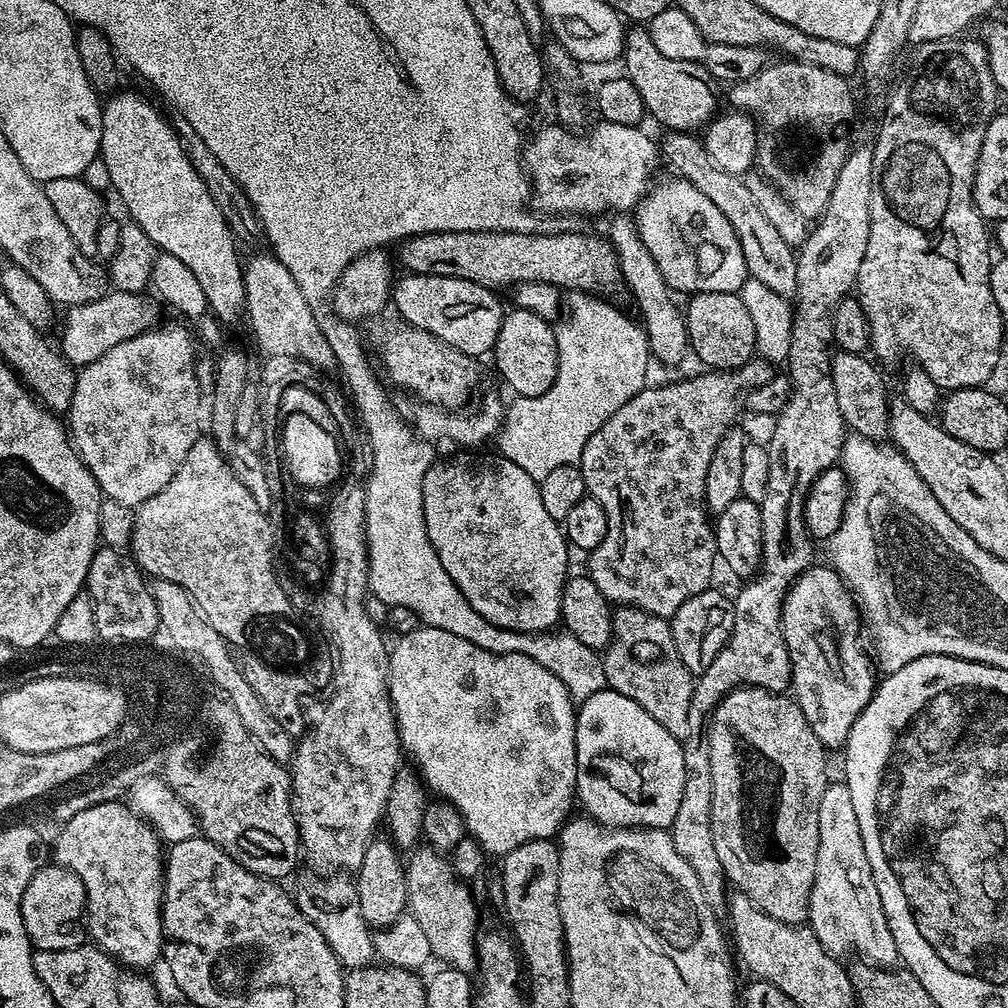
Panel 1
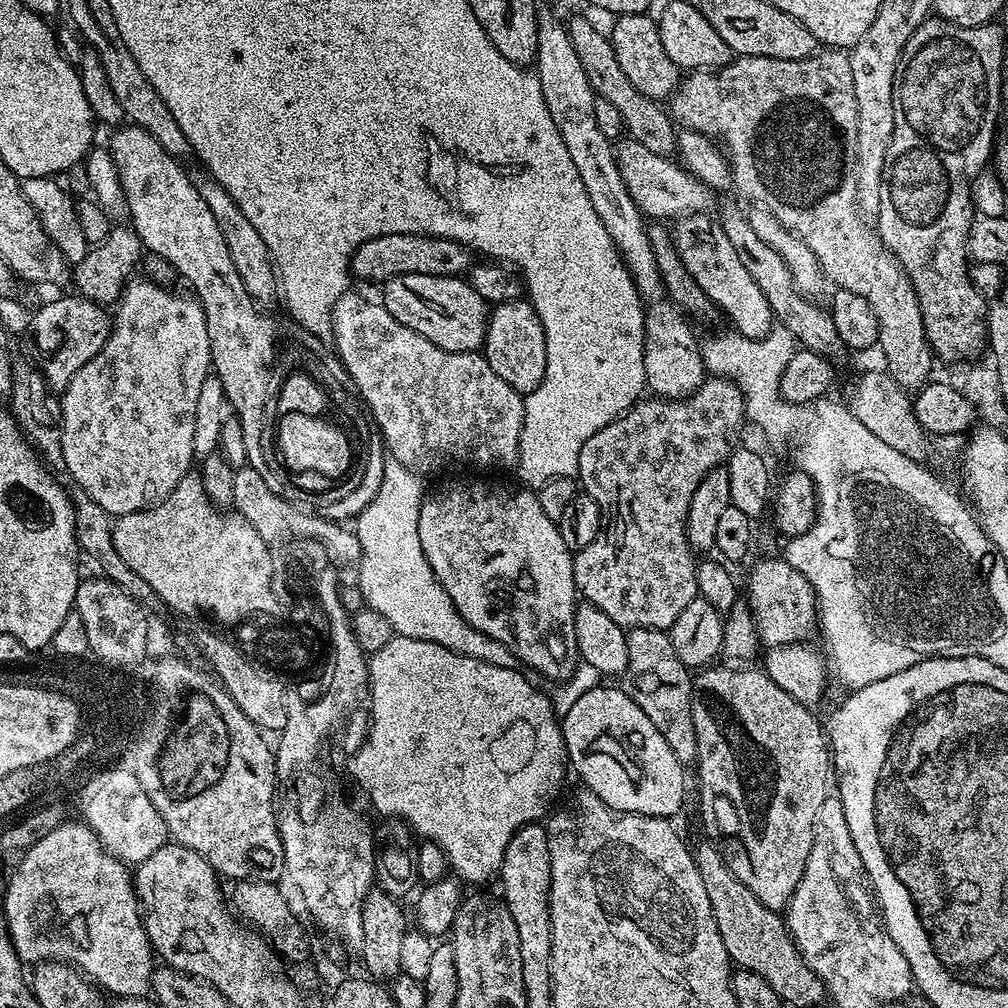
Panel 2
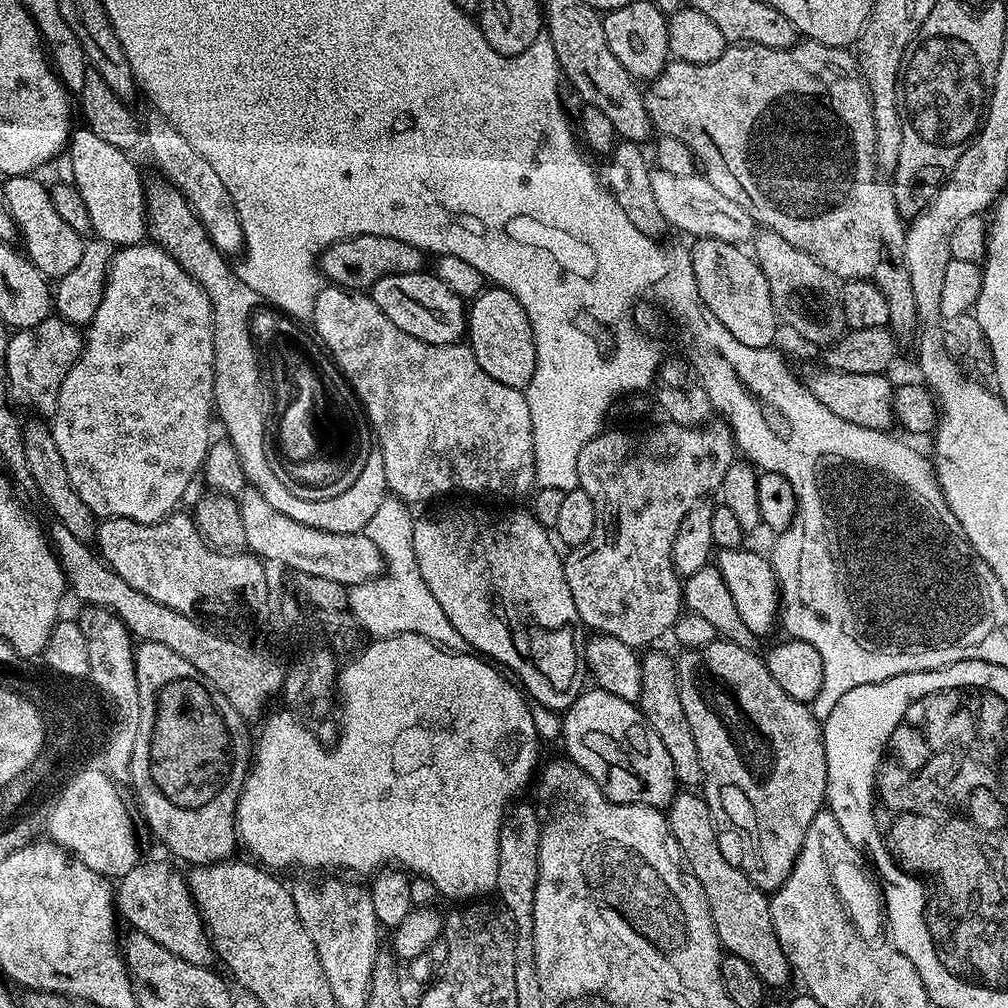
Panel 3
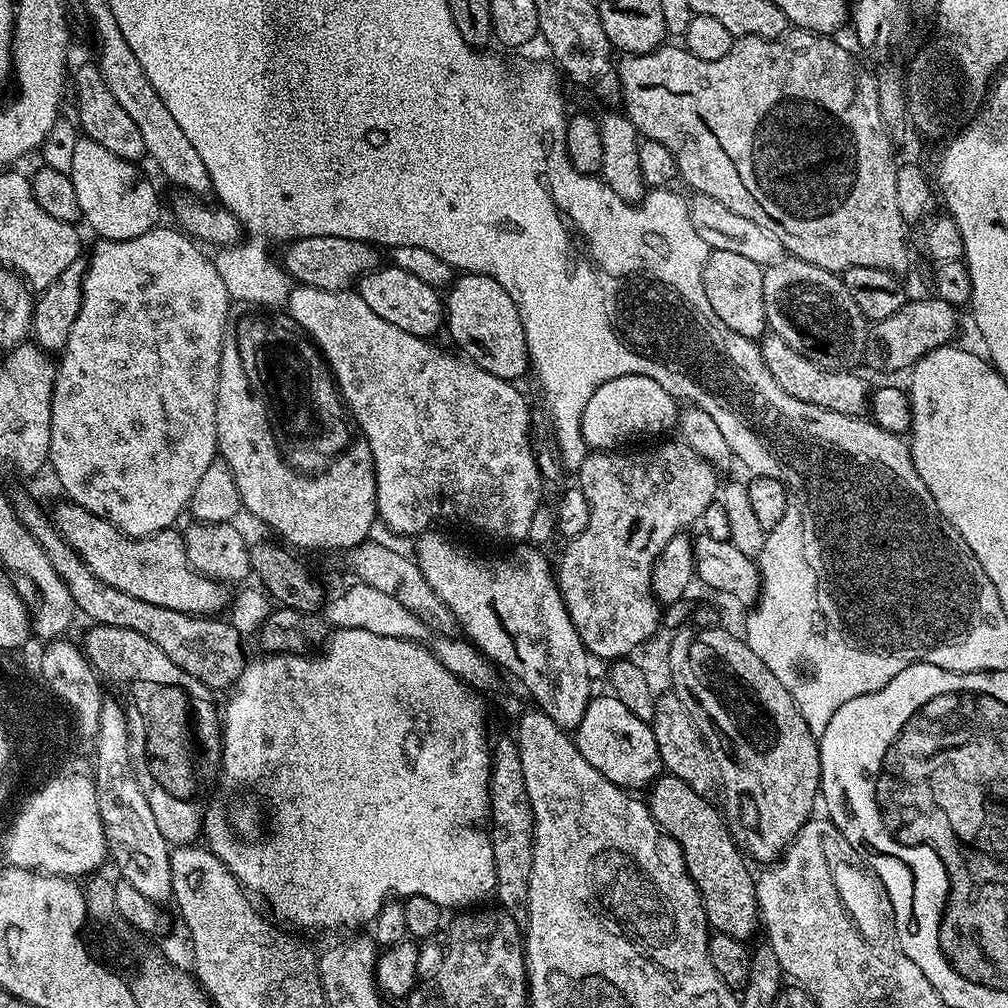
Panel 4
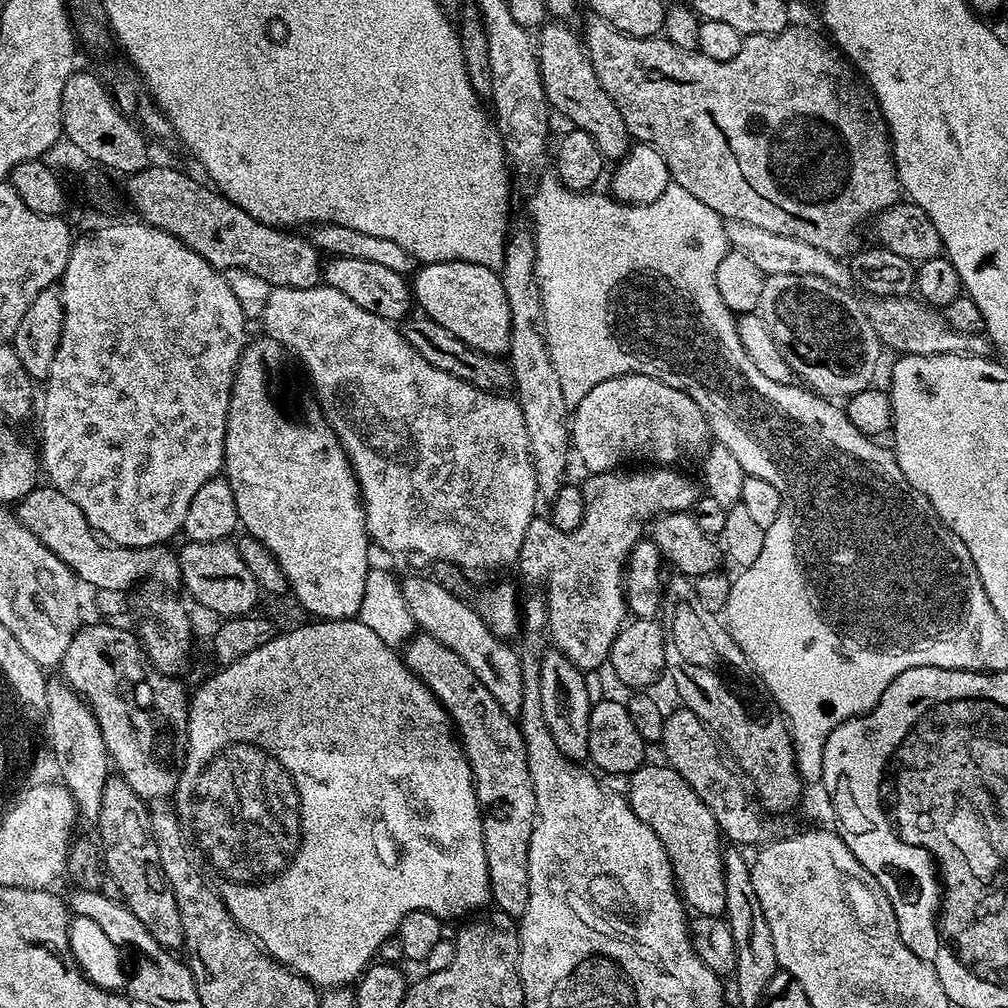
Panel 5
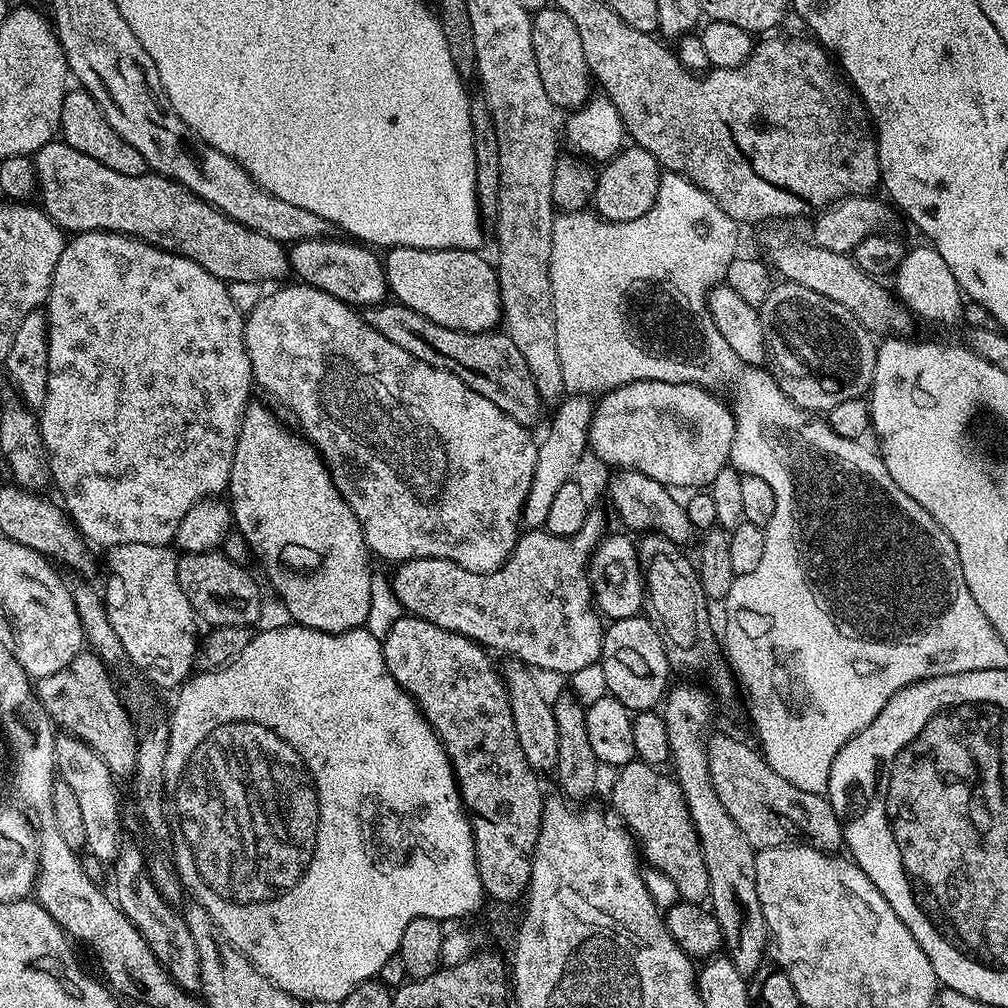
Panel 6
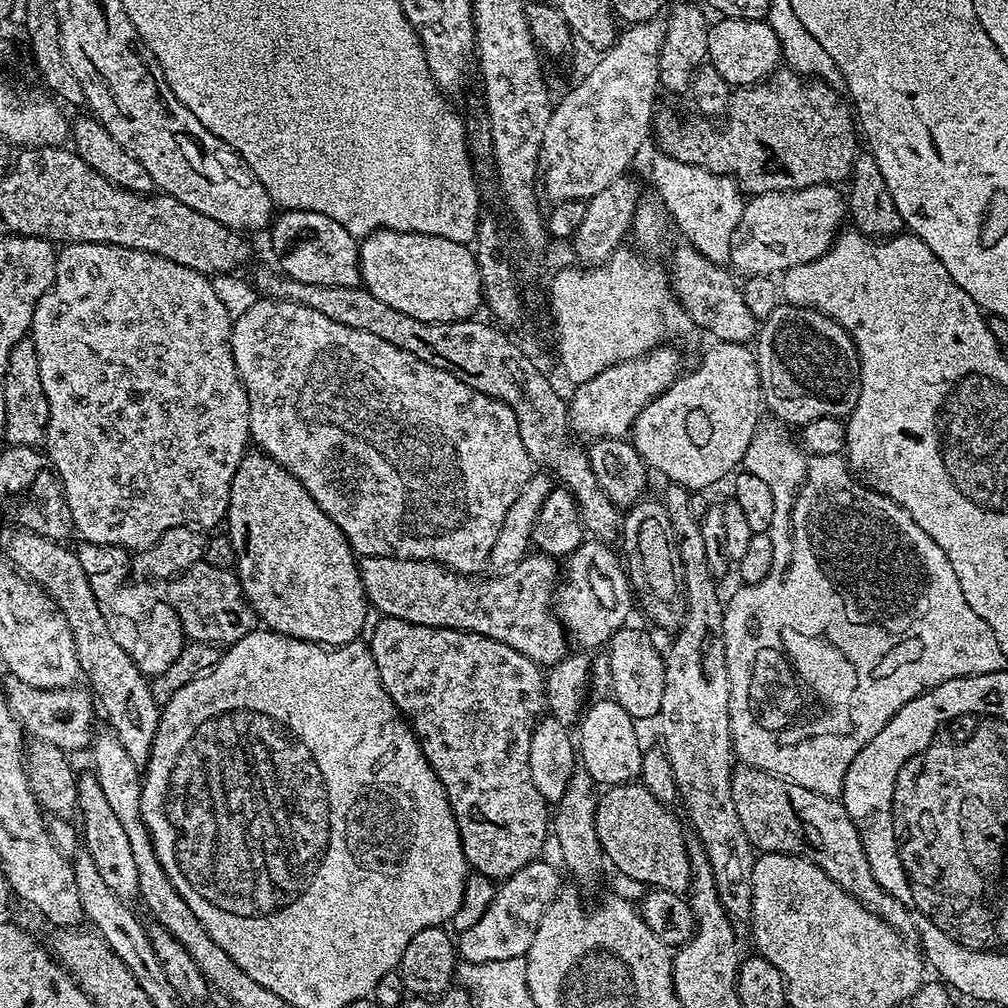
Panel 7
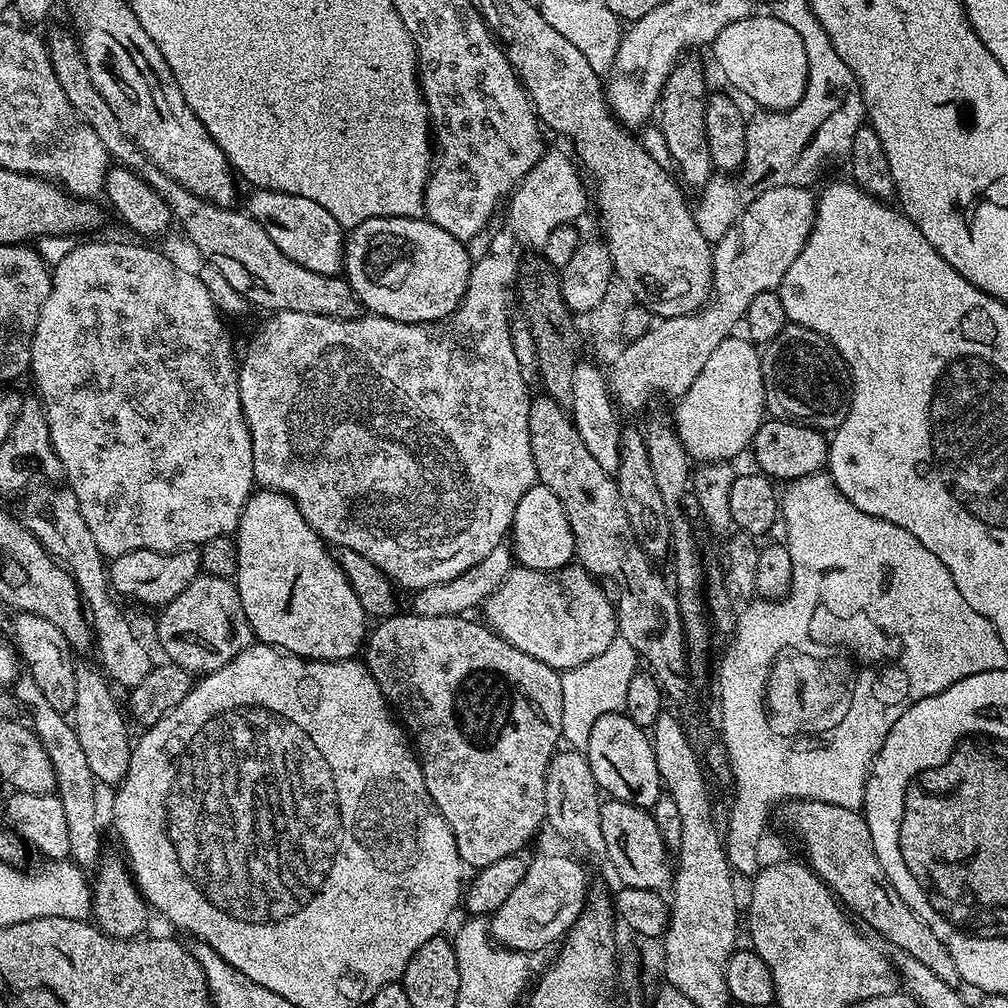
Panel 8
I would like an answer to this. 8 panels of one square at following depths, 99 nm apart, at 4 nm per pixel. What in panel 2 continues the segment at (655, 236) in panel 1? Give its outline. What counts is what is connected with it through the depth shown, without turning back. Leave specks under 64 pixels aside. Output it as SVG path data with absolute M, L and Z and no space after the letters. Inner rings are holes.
M708 214L679 217L675 221L676 226L671 229L673 244L698 286L720 312L724 311L732 319L732 324L736 327L733 329L741 336L760 340L774 326L770 302L766 302L766 294L758 290L758 282L754 282L746 266L742 266L742 258L738 258L738 250L730 246L730 238L726 238L723 228L710 217Z

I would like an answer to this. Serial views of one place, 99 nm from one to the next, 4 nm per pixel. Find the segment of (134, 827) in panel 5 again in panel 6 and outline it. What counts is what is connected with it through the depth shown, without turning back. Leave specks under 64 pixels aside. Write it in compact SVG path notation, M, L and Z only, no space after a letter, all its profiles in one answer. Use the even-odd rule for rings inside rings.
M121 847L115 858L116 892L114 899L126 914L126 918L146 938L146 946L158 958L158 962L170 974L170 978L178 987L193 994L201 991L200 979L202 970L198 962L198 946L194 946L194 938L190 934L190 926L186 926L183 915L154 886L149 861L136 848Z

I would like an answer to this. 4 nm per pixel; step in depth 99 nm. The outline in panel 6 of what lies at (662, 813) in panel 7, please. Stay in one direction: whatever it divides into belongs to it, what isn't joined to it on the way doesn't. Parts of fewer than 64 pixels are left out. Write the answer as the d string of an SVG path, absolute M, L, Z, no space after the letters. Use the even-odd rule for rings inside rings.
M639 758L632 759L629 764L623 765L617 772L620 773L617 774L616 781L612 784L613 809L611 808L611 811L618 817L619 823L632 833L647 867L649 864L650 867L657 868L676 887L677 897L680 900L689 900L692 904L707 901L710 874L706 874L706 858L702 858L700 839L694 822L690 818L690 810L686 806L686 798L679 784L669 773L667 776L664 770L646 764Z

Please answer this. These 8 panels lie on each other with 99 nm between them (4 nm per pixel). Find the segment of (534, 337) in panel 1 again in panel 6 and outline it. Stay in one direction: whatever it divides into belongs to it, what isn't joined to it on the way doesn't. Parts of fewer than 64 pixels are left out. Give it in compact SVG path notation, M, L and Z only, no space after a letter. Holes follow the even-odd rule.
M387 249L382 263L389 293L438 326L459 332L491 332L502 320L500 283L493 261L480 255L484 254L470 250Z

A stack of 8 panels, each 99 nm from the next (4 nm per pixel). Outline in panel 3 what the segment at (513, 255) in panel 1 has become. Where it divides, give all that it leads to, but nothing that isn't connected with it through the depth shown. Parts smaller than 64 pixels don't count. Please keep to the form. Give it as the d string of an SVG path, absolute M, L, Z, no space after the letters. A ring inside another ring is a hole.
M362 234L349 240L330 245L320 253L318 263L323 279L335 287L349 290L368 290L383 276L414 274L425 271L425 253L410 246L410 242L398 242L398 238L382 238L374 234Z

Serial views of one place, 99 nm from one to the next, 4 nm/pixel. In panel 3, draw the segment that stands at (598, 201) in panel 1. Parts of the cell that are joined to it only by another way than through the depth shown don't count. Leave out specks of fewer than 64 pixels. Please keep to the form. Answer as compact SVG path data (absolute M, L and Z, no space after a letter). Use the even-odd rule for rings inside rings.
M656 170L652 172L652 182L654 199L666 224L685 232L686 235L692 236L691 238L714 238L727 244L744 246L758 231L758 225L750 218L750 214L746 214L742 206L730 202L726 194L721 194L716 187L710 186L703 174L681 176Z

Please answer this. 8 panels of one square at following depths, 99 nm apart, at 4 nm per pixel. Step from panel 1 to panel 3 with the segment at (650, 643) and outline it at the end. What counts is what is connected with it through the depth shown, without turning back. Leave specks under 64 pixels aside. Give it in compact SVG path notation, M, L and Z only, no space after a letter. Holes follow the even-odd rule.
M656 650L645 651L640 662L642 694L638 707L658 734L658 738L662 738L662 746L666 746L666 754L670 754L670 762L674 762L674 774L677 781L685 789L696 790L704 782L702 758L698 758L698 746L694 746L694 734L690 734L690 722L686 722L686 714L682 710L680 682L676 675L676 660L668 657L664 652L652 651Z

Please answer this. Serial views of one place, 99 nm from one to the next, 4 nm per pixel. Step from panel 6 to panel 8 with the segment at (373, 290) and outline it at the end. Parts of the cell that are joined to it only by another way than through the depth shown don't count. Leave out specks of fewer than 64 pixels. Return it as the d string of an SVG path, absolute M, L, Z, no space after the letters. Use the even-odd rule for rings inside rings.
M257 188L249 193L248 215L266 230L270 242L274 242L286 258L298 262L298 266L306 266L306 270L314 270L314 274L335 276L343 269L346 236L326 206L318 206L318 202L310 202L310 198L298 194L275 192L269 188Z

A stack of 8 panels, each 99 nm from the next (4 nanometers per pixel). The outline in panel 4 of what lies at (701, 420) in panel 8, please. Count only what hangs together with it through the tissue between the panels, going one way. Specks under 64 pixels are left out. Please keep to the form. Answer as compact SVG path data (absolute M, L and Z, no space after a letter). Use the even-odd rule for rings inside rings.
M623 375L603 383L586 404L582 414L583 440L595 451L616 450L638 436L673 431L679 423L679 409L677 399L652 378Z

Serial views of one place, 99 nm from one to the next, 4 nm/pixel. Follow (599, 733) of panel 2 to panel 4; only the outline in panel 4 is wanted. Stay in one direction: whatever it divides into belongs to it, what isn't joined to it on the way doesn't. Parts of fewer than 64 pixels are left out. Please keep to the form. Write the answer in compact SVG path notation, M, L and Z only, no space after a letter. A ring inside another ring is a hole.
M598 696L589 699L586 714L582 714L582 722L574 730L574 739L582 758L586 758L594 770L620 788L647 789L662 772L658 742L654 742L651 723L630 714L616 696Z

